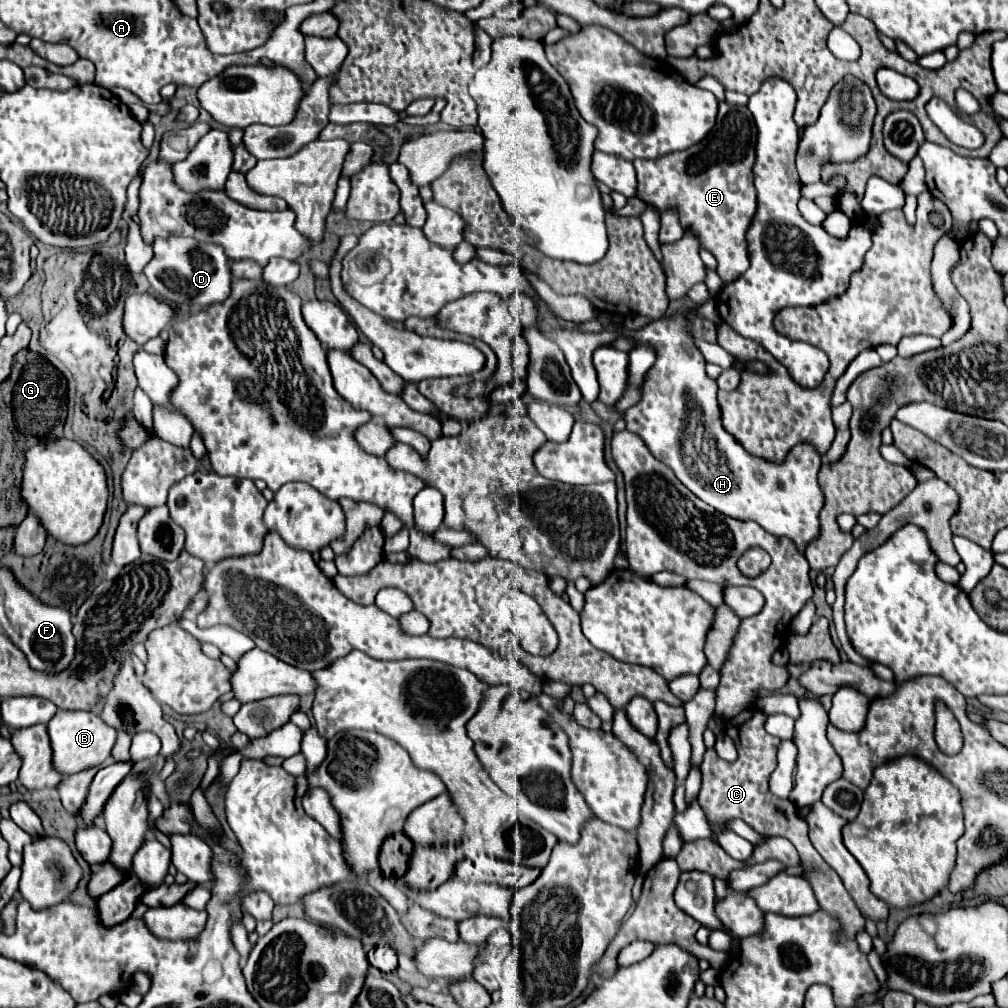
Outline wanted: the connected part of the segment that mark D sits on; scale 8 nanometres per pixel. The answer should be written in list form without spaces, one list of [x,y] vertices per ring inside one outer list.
[[[181,235],[155,237],[153,259],[145,267],[145,275],[153,291],[159,293],[163,299],[173,301],[177,305],[199,305],[199,307],[207,307],[227,299],[233,279],[229,267],[225,265],[223,247],[213,243],[199,243],[197,239]]]

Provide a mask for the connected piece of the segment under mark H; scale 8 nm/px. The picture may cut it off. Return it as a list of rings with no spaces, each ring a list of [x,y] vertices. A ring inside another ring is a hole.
[[[599,313],[597,321],[603,325],[605,331],[613,331],[623,339],[631,339],[635,341],[635,345],[651,345],[657,353],[655,365],[647,371],[643,399],[629,409],[627,431],[639,435],[645,441],[651,455],[669,465],[675,477],[701,501],[715,507],[727,517],[741,521],[757,521],[771,535],[785,535],[795,541],[799,551],[805,551],[805,545],[819,535],[819,511],[823,507],[823,493],[817,483],[821,457],[815,455],[815,449],[811,445],[807,447],[807,443],[801,443],[793,447],[793,451],[785,457],[785,463],[767,463],[749,455],[731,435],[727,435],[727,431],[721,425],[721,413],[717,405],[717,383],[709,379],[709,375],[705,373],[705,357],[695,345],[687,315],[675,313],[637,331],[627,331],[623,327],[623,321],[613,321],[609,313]]]

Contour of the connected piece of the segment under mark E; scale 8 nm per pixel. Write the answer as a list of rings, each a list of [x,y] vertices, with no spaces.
[[[719,103],[719,115],[715,127],[709,131],[709,135],[679,153],[669,153],[657,159],[635,159],[635,171],[639,175],[637,179],[637,197],[645,201],[647,205],[655,207],[659,213],[661,211],[675,211],[679,217],[681,227],[691,231],[695,239],[699,239],[699,245],[707,251],[711,251],[719,263],[717,273],[723,279],[723,283],[735,281],[743,271],[749,267],[749,257],[747,257],[747,239],[745,233],[751,225],[751,219],[757,211],[755,205],[755,187],[753,187],[753,161],[755,161],[755,123],[753,115],[747,107],[739,105],[729,105],[729,103]]]

